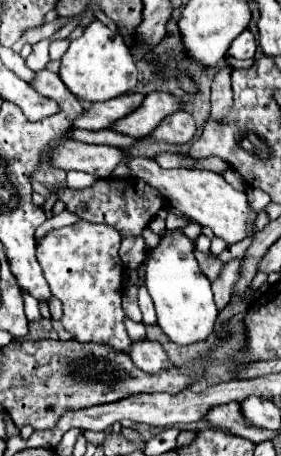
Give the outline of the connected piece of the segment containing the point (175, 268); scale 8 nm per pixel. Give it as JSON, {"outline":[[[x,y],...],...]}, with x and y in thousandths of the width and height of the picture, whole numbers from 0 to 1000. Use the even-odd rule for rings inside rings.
{"outline":[[[637,502],[594,507],[573,524],[573,537],[544,546],[544,555],[523,555],[523,568],[509,577],[523,594],[516,629],[552,664],[566,717],[630,757],[680,757],[730,748],[758,730],[779,691],[779,678],[765,673],[758,660],[751,621],[715,599],[687,546],[694,533],[658,515],[644,515]]]}

